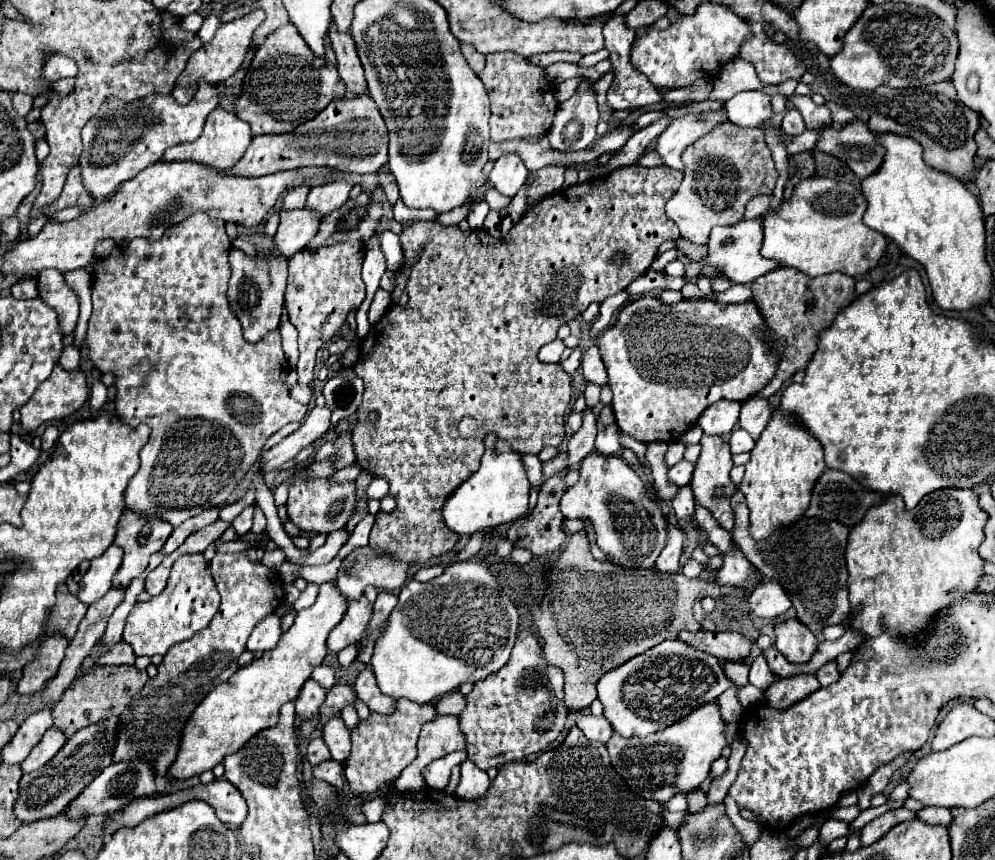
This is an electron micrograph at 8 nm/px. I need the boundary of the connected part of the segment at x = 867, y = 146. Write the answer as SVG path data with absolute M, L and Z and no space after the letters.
M854 121L840 131L832 125L818 129L818 141L814 149L838 157L860 179L874 173L884 155L884 149L876 143L876 135L862 121Z

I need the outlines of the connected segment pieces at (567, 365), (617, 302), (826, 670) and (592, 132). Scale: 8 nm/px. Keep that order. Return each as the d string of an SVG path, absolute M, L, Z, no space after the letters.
M575 347L571 355L566 360L560 361L559 363L566 373L572 375L572 373L580 367L582 355L582 351L578 347Z
M626 290L617 293L616 295L612 295L606 298L601 304L599 309L599 317L592 324L589 334L592 337L596 337L597 334L601 333L611 323L612 316L617 309L623 306L623 304L628 301L630 295Z
M834 661L824 663L824 665L816 671L816 679L820 681L820 685L822 685L822 687L832 685L834 681L838 681L838 677L840 677L840 671L836 669L836 663L834 663Z
M582 79L576 93L558 105L558 113L554 117L554 123L548 131L550 145L558 151L580 151L586 149L596 139L596 125L598 125L598 103L596 103L596 91L592 79Z

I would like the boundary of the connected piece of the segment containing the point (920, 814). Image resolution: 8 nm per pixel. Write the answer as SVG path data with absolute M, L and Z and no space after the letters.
M924 807L920 811L916 811L916 817L930 823L930 825L950 825L952 821L952 815L950 815L950 809L942 809L942 807Z

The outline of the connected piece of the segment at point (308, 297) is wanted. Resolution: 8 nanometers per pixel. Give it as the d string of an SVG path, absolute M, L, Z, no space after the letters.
M346 241L318 251L300 251L288 261L288 287L286 287L286 307L288 319L298 329L300 357L296 365L298 385L308 385L314 379L316 351L334 335L346 321L350 309L356 309L364 297L364 281L360 277L360 267L364 261L364 243Z

